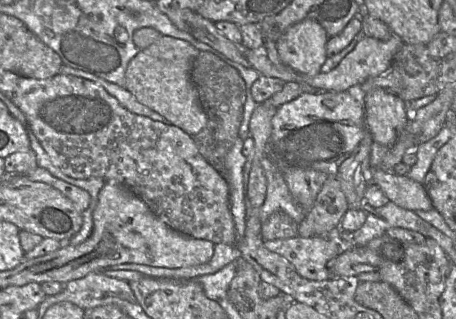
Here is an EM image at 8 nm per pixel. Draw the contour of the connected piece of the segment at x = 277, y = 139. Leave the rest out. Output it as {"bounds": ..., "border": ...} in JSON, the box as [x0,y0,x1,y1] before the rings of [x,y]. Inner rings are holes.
{"bounds":[266,91,366,176],"border":[[[349,91],[321,93],[304,92],[284,103],[272,118],[272,132],[266,144],[266,158],[280,171],[298,167],[317,170],[333,176],[336,160],[343,154],[351,154],[366,131],[362,102]]]}

